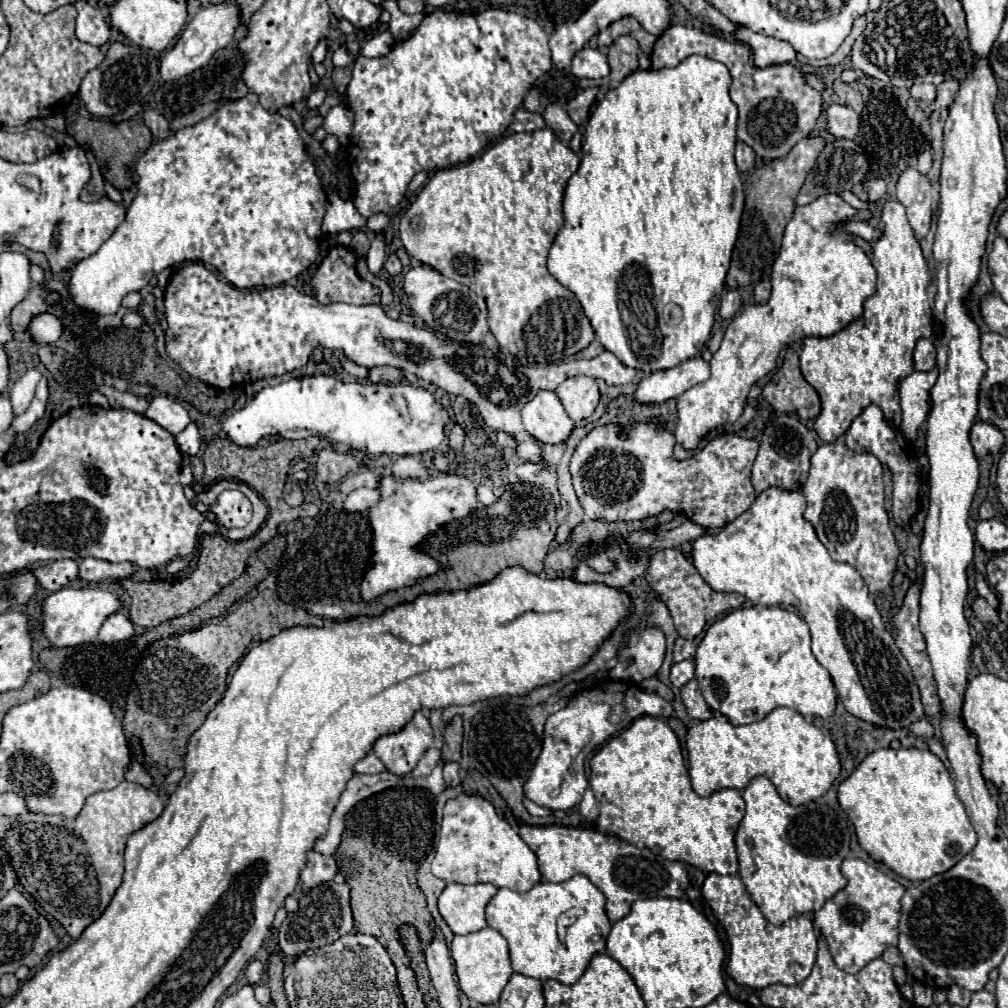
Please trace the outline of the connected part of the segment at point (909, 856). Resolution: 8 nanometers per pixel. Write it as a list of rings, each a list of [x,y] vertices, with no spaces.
[[[876,749],[876,753],[870,753],[852,775],[838,785],[838,805],[852,821],[860,847],[874,861],[884,863],[910,881],[926,881],[932,875],[948,871],[956,861],[970,853],[978,841],[964,803],[956,795],[948,769],[930,749]]]

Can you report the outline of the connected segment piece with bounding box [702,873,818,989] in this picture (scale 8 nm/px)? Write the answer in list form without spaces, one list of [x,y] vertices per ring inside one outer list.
[[[710,873],[702,885],[702,895],[726,929],[730,943],[726,973],[738,985],[746,985],[752,989],[764,989],[772,983],[798,985],[810,975],[818,951],[810,917],[796,915],[784,925],[768,923],[756,903],[748,897],[746,887],[738,875]]]

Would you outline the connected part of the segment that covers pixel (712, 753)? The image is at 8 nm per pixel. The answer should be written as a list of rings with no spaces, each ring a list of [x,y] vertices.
[[[776,707],[762,721],[754,721],[750,725],[738,725],[738,727],[718,717],[710,717],[708,721],[698,721],[688,729],[686,751],[688,751],[688,773],[692,779],[692,789],[702,797],[728,787],[744,789],[750,783],[750,779],[764,775],[774,783],[776,791],[784,801],[788,801],[790,805],[802,805],[822,797],[828,791],[828,787],[834,783],[834,779],[840,775],[840,759],[832,739],[826,737],[812,723],[804,723],[804,717],[788,707]]]

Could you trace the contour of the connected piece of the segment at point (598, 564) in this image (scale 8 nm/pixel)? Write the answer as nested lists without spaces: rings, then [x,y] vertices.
[[[594,555],[594,557],[590,557],[586,563],[588,563],[592,569],[596,569],[598,573],[608,573],[608,571],[614,569],[612,561],[610,561],[606,555]]]

